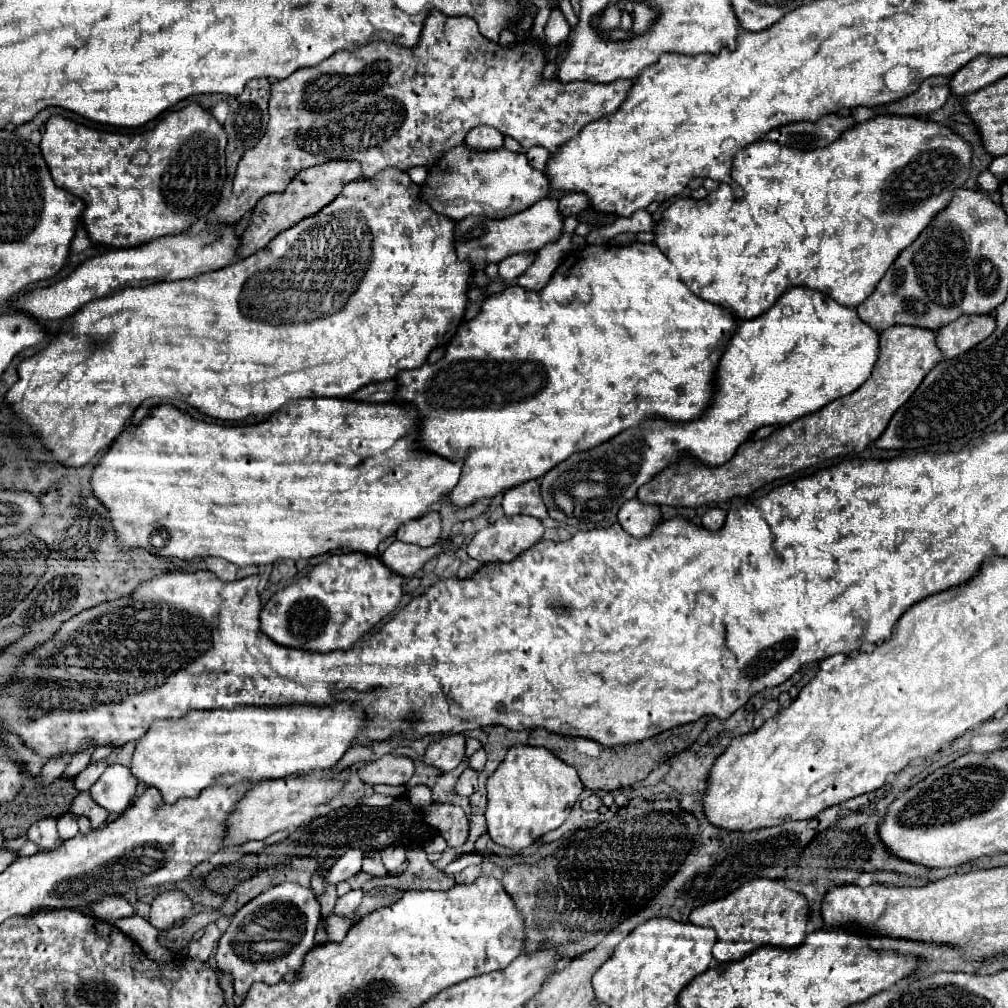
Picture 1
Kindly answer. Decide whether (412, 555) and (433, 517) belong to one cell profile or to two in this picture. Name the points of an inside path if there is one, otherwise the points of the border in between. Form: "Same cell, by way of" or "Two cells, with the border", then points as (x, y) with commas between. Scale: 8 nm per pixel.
Two cells, with the border (397, 540), (405, 542), (405, 544), (414, 544), (417, 546), (422, 546), (423, 548), (434, 546), (435, 544), (438, 544), (438, 542), (440, 541)

